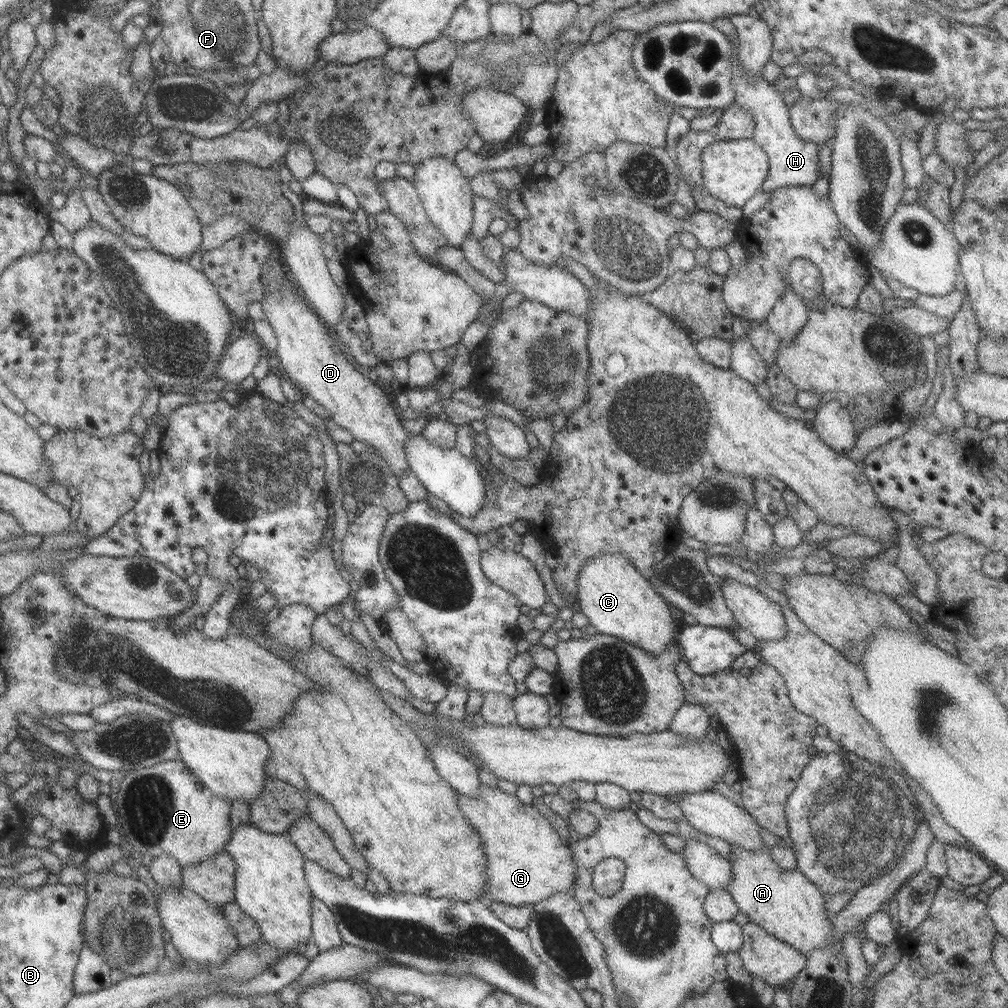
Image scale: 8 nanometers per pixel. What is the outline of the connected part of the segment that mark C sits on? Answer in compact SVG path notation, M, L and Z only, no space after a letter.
M603 554L585 560L578 573L577 592L577 603L582 613L598 633L623 638L652 654L660 654L668 645L676 642L678 626L674 623L675 618L672 618L669 605L625 554Z

